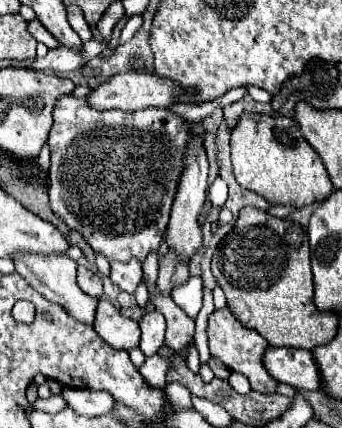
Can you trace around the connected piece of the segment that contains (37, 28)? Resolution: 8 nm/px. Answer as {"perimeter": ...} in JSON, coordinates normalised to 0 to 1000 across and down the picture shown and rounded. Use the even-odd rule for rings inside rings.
{"perimeter":[[[94,47],[94,51],[82,51],[82,75],[94,79],[99,93],[129,98],[143,114],[170,112],[170,98],[164,98],[164,93],[152,89],[152,79],[117,56],[117,47]]]}

